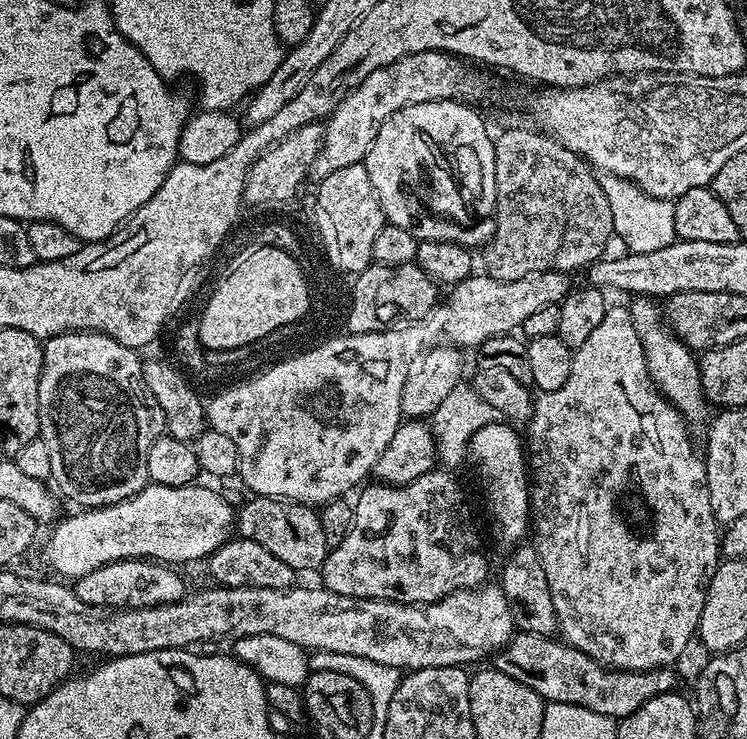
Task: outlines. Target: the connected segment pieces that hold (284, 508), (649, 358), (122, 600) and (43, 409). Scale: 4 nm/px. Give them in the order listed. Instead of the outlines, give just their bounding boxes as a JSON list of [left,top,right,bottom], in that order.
[[234,495,330,574],[627,296,710,426],[74,560,184,608],[38,332,165,509]]

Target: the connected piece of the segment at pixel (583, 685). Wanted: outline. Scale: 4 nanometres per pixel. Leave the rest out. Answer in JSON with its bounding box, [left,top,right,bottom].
[494,631,677,718]

